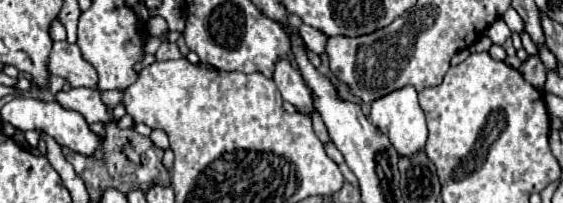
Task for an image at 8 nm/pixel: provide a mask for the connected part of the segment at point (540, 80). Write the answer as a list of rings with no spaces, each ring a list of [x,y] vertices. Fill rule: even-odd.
[[[529,56],[529,60],[521,64],[519,72],[523,74],[523,78],[525,78],[529,84],[533,84],[535,88],[543,90],[547,70],[545,70],[545,66],[543,66],[543,62],[541,62],[539,56]]]

